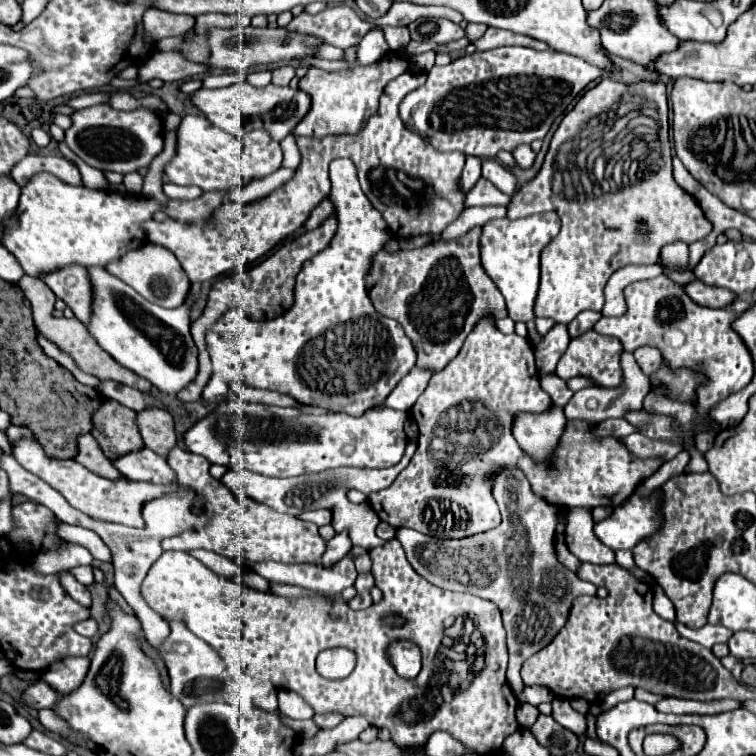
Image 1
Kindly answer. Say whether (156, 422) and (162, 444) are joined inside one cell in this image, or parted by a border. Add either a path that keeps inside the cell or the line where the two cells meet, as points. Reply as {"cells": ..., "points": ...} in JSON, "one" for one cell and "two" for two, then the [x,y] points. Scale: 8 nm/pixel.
{"cells":"one","points":[[165,433]]}

